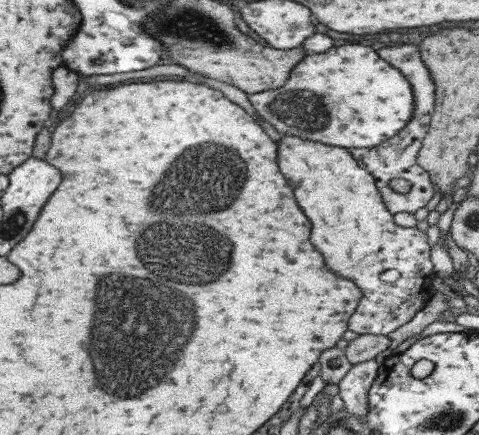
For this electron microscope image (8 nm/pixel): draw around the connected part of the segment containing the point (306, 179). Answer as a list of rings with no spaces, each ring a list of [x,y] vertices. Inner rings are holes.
[[[282,135],[277,145],[281,171],[285,171],[285,177],[289,183],[293,183],[293,191],[297,191],[297,205],[311,223],[311,245],[319,249],[329,271],[337,271],[337,275],[353,279],[353,283],[357,283],[361,289],[361,299],[348,319],[349,331],[358,335],[385,336],[407,323],[435,292],[430,283],[435,273],[430,262],[430,247],[427,246],[425,232],[417,229],[416,225],[401,227],[392,220],[392,214],[384,206],[373,177],[356,162],[349,149],[311,143],[297,135]],[[387,269],[395,269],[399,277],[393,282],[381,281],[379,273]]]

